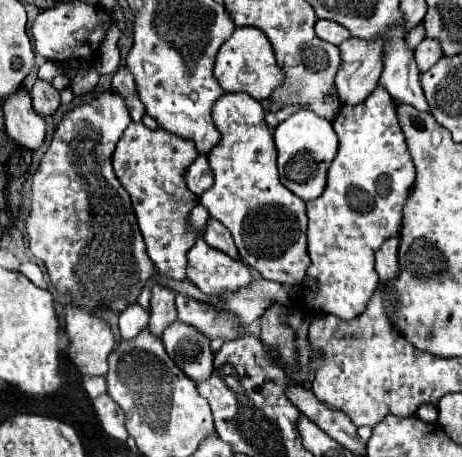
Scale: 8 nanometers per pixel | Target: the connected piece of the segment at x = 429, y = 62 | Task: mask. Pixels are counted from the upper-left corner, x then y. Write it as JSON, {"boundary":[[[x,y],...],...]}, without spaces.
{"boundary":[[[423,38],[419,42],[419,46],[415,48],[415,60],[419,64],[419,70],[425,72],[429,70],[433,64],[437,64],[437,60],[443,56],[441,52],[441,44],[439,40],[433,40],[433,38]]]}

